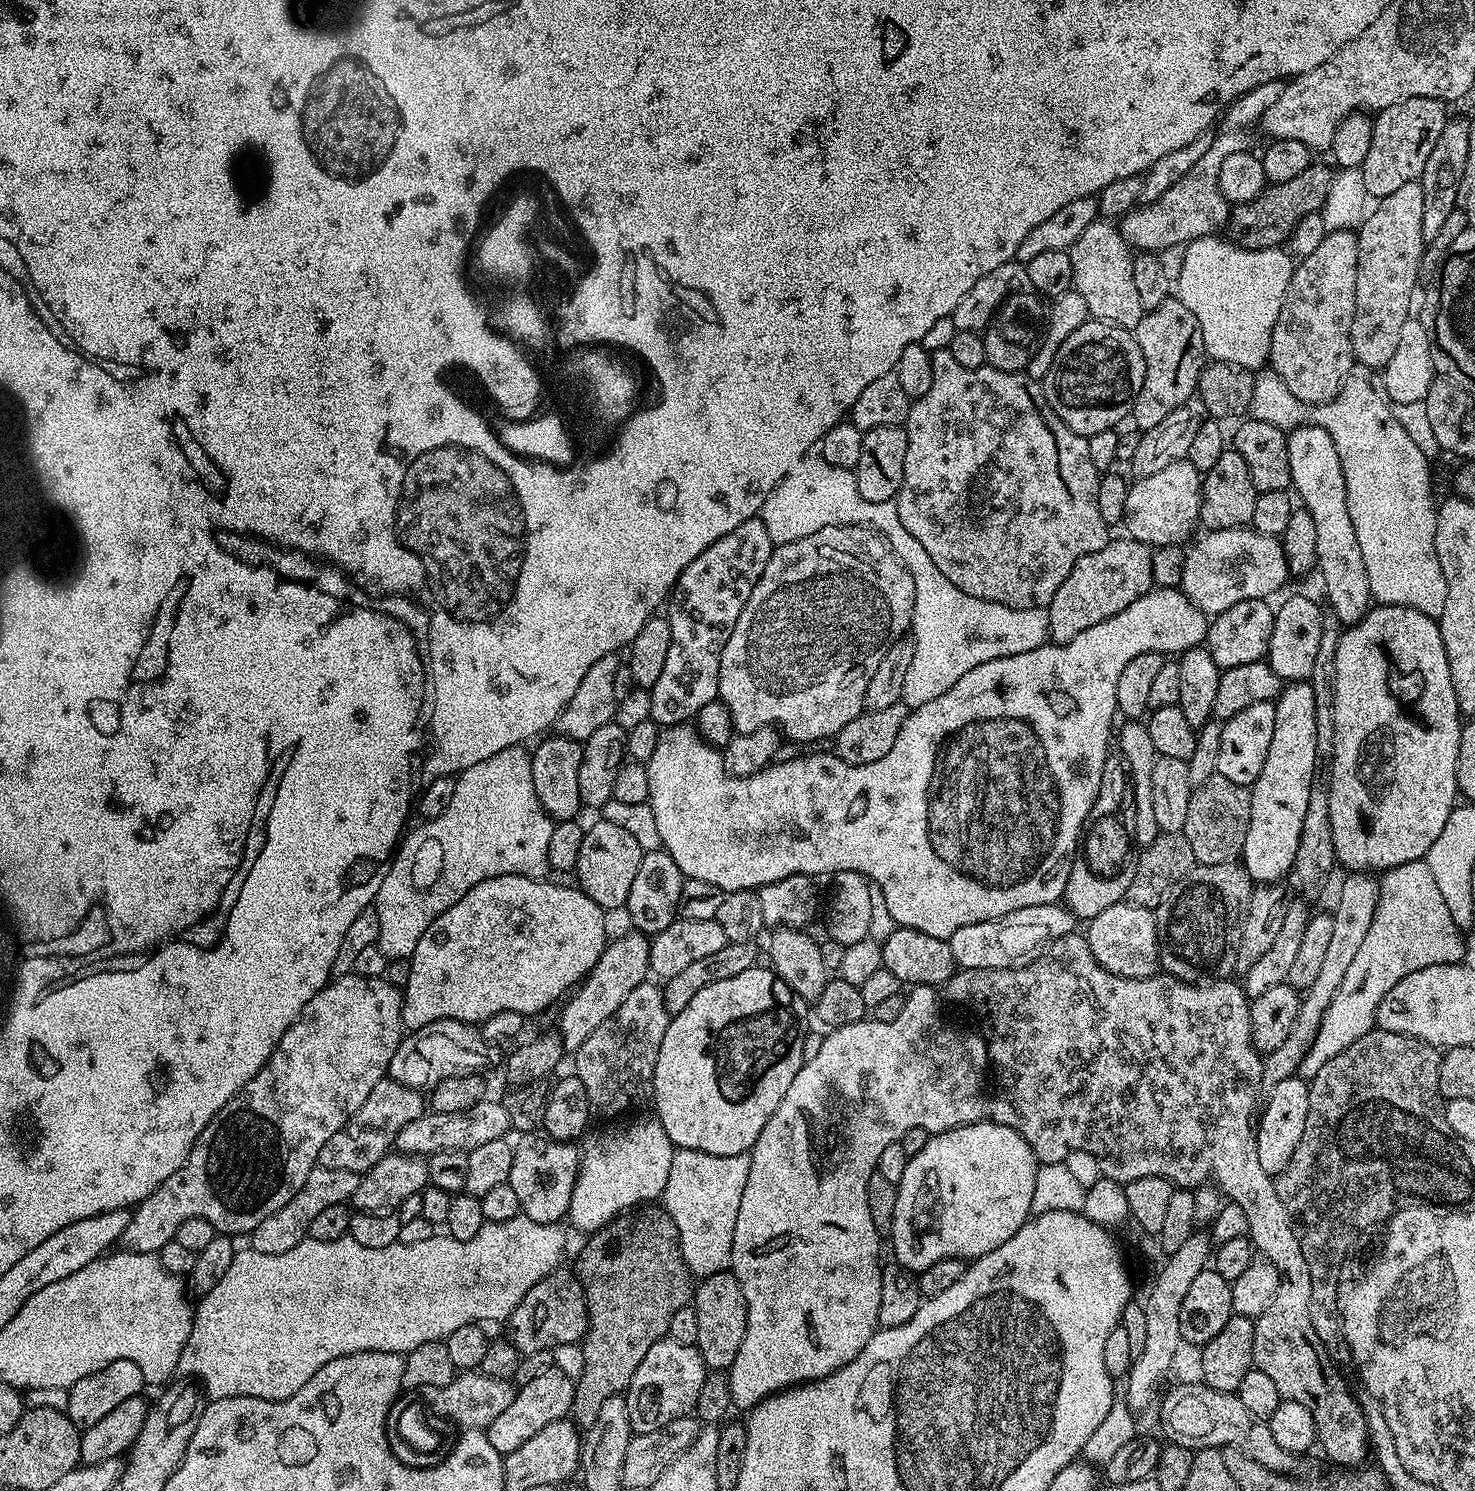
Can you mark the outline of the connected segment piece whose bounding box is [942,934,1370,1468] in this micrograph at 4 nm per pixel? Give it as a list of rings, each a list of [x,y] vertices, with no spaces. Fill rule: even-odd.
[[[1073,934],[1070,936],[1063,936],[1058,938],[1053,944],[1048,947],[1034,962],[1030,962],[1026,966],[1021,968],[1003,968],[1002,970],[982,970],[981,968],[965,968],[963,970],[957,970],[951,978],[948,979],[948,983],[943,985],[942,992],[945,997],[949,996],[956,1004],[961,1004],[974,1019],[980,1023],[978,1027],[979,1035],[984,1037],[984,1041],[988,1044],[988,1062],[990,1065],[991,1075],[996,1075],[996,1089],[992,1092],[992,1101],[989,1099],[986,1104],[986,1112],[990,1117],[991,1123],[1001,1124],[1007,1128],[1013,1128],[1019,1136],[1030,1146],[1033,1156],[1036,1157],[1040,1164],[1063,1164],[1064,1159],[1070,1155],[1074,1150],[1086,1150],[1086,1154],[1094,1154],[1094,1158],[1098,1158],[1100,1163],[1100,1170],[1102,1176],[1106,1179],[1114,1179],[1118,1183],[1125,1185],[1130,1182],[1134,1182],[1134,1178],[1150,1178],[1151,1176],[1161,1176],[1167,1180],[1172,1181],[1173,1185],[1179,1186],[1184,1190],[1192,1190],[1197,1186],[1207,1185],[1209,1181],[1213,1180],[1215,1187],[1219,1189],[1221,1193],[1231,1203],[1242,1206],[1242,1211],[1246,1214],[1246,1222],[1248,1223],[1248,1236],[1250,1237],[1253,1245],[1258,1249],[1259,1255],[1264,1256],[1270,1262],[1274,1262],[1274,1266],[1280,1272],[1280,1285],[1278,1286],[1278,1294],[1274,1294],[1274,1302],[1270,1302],[1270,1306],[1266,1306],[1266,1310],[1260,1316],[1255,1317],[1254,1320],[1254,1354],[1252,1355],[1252,1363],[1254,1368],[1263,1372],[1267,1377],[1271,1377],[1278,1388],[1278,1394],[1281,1400],[1293,1400],[1294,1402],[1302,1402],[1302,1406],[1306,1406],[1306,1410],[1310,1410],[1310,1414],[1314,1418],[1316,1428],[1316,1438],[1319,1447],[1322,1446],[1327,1456],[1332,1461],[1338,1463],[1335,1465],[1341,1467],[1359,1467],[1365,1463],[1366,1450],[1369,1451],[1370,1435],[1367,1428],[1367,1417],[1365,1409],[1360,1409],[1360,1404],[1354,1397],[1348,1393],[1348,1388],[1344,1385],[1344,1380],[1340,1377],[1341,1369],[1337,1365],[1332,1363],[1332,1360],[1325,1354],[1324,1348],[1318,1342],[1318,1334],[1314,1334],[1314,1326],[1310,1326],[1310,1266],[1306,1266],[1306,1262],[1302,1258],[1302,1246],[1298,1246],[1298,1238],[1294,1238],[1294,1230],[1292,1229],[1292,1223],[1290,1218],[1286,1214],[1286,1210],[1282,1206],[1282,1198],[1278,1198],[1276,1193],[1276,1181],[1273,1177],[1269,1176],[1266,1170],[1262,1170],[1262,1162],[1258,1162],[1258,1150],[1256,1149],[1256,1138],[1254,1135],[1254,1117],[1258,1112],[1258,1100],[1256,1104],[1256,1095],[1259,1094],[1260,1088],[1264,1084],[1264,1061],[1261,1053],[1256,1051],[1256,1047],[1252,1045],[1252,1023],[1250,1022],[1250,1014],[1248,1009],[1250,1007],[1250,1001],[1247,996],[1244,995],[1243,987],[1239,983],[1235,984],[1235,979],[1232,978],[1216,978],[1211,982],[1185,982],[1180,978],[1173,978],[1171,975],[1163,976],[1163,974],[1157,974],[1155,976],[1147,976],[1146,978],[1126,978],[1125,976],[1118,976],[1116,974],[1110,974],[1104,967],[1098,963],[1092,956],[1092,951],[1088,945],[1088,937],[1084,934]]]

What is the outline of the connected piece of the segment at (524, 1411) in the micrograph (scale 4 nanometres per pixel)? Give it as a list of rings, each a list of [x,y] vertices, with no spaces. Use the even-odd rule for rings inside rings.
[[[548,1366],[545,1372],[530,1377],[524,1385],[521,1383],[516,1389],[514,1402],[510,1402],[510,1406],[506,1406],[506,1410],[502,1410],[502,1414],[498,1414],[494,1422],[490,1422],[486,1429],[490,1446],[494,1446],[494,1450],[502,1454],[518,1450],[518,1446],[524,1445],[529,1438],[534,1438],[534,1434],[538,1434],[538,1430],[542,1430],[544,1426],[565,1419],[572,1411],[572,1399],[575,1397],[575,1383],[566,1378],[562,1370]]]

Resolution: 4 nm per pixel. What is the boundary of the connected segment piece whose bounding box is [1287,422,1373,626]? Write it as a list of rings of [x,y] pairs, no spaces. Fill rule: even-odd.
[[[1301,424],[1287,433],[1288,453],[1290,454],[1290,474],[1292,475],[1291,487],[1296,488],[1295,495],[1301,496],[1303,507],[1314,518],[1314,530],[1318,530],[1316,539],[1316,563],[1318,573],[1324,579],[1324,592],[1328,595],[1327,607],[1339,619],[1341,625],[1351,626],[1357,624],[1370,610],[1373,603],[1370,582],[1366,574],[1366,562],[1362,562],[1362,546],[1358,546],[1358,534],[1354,534],[1354,522],[1350,522],[1350,510],[1346,506],[1346,486],[1342,466],[1338,458],[1338,450],[1334,450],[1334,438],[1325,428],[1317,424]]]

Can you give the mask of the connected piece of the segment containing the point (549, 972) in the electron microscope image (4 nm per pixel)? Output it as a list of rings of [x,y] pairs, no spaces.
[[[495,876],[483,880],[478,882],[478,886],[471,888],[454,906],[450,906],[450,910],[446,910],[438,918],[434,918],[434,922],[430,922],[422,938],[418,938],[418,946],[410,958],[412,965],[409,984],[402,990],[405,1029],[415,1030],[435,1020],[461,1020],[467,1024],[479,1025],[501,1010],[514,1010],[525,1014],[540,1012],[543,1008],[550,1007],[560,995],[563,997],[571,993],[580,984],[590,969],[596,965],[598,958],[604,952],[605,944],[609,941],[603,926],[605,909],[598,907],[585,892],[580,891],[579,887],[567,888],[564,884],[547,884],[546,881],[547,879],[531,876]]]

